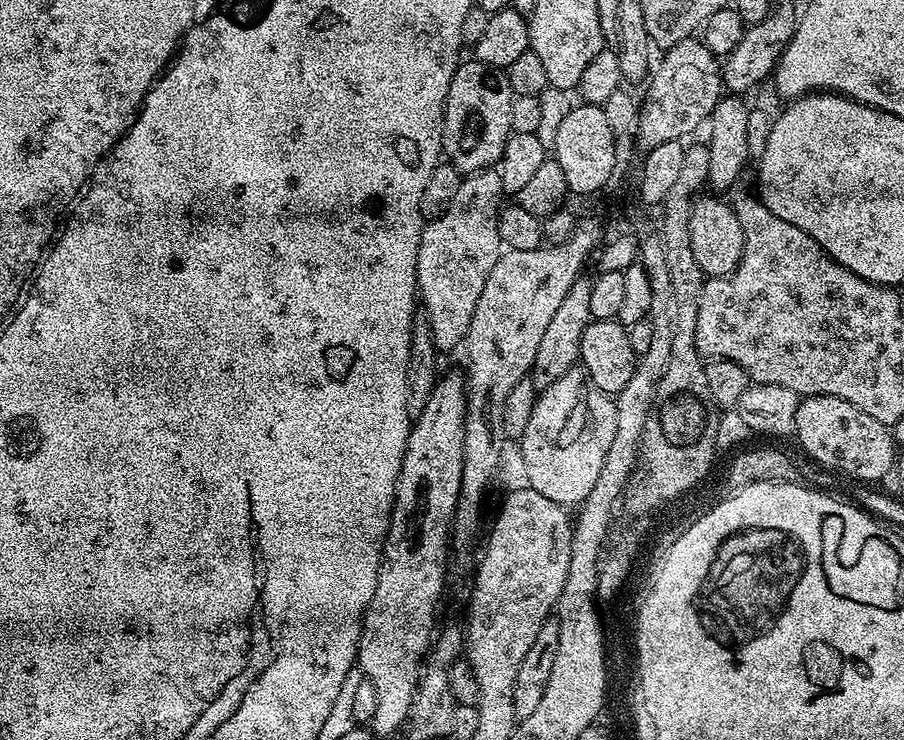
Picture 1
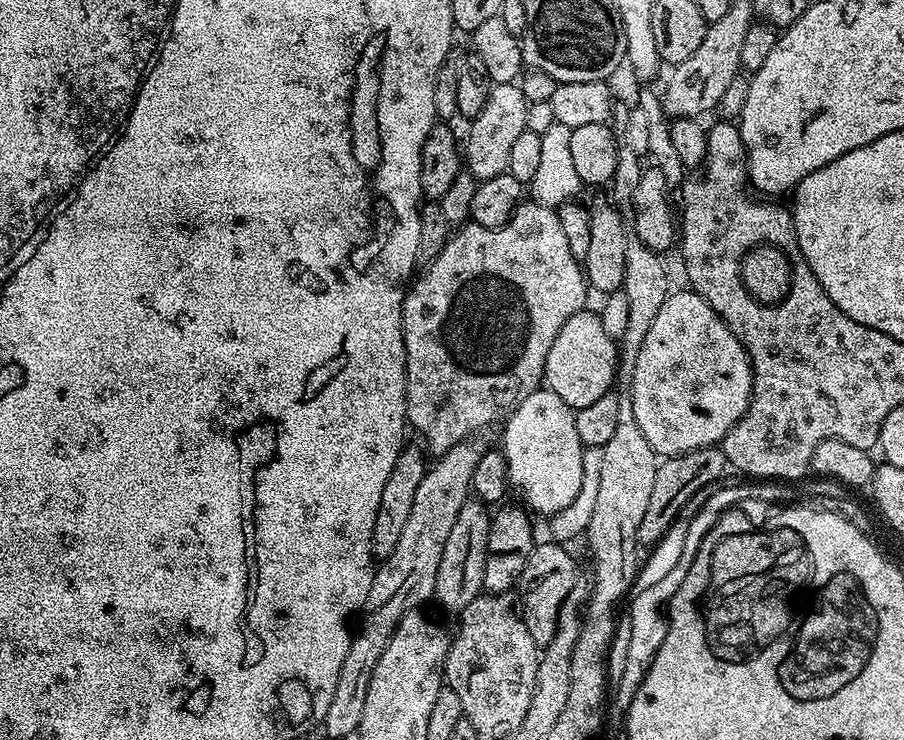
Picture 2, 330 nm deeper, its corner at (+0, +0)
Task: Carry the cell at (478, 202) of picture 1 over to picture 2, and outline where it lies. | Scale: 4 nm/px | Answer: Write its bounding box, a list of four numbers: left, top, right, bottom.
[462,83,528,182]

